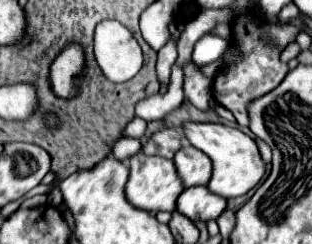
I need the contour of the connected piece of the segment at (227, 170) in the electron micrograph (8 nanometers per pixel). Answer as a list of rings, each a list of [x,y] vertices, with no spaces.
[[[185,123],[183,133],[189,139],[189,143],[197,149],[201,149],[209,159],[213,161],[213,175],[207,185],[207,189],[219,197],[233,199],[239,195],[249,193],[265,175],[265,161],[255,145],[255,141],[245,135],[243,131],[219,123]]]

